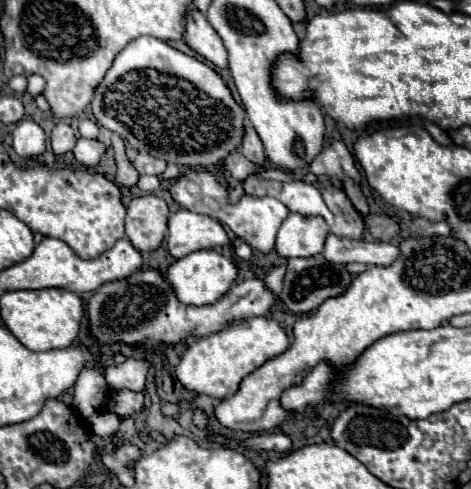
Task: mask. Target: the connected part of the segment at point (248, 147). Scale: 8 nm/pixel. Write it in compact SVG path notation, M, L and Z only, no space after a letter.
M247 121L245 125L245 139L243 139L243 149L241 153L251 161L255 163L257 167L261 167L265 163L265 151L263 151L263 143L257 135L257 131L253 129L253 125Z

